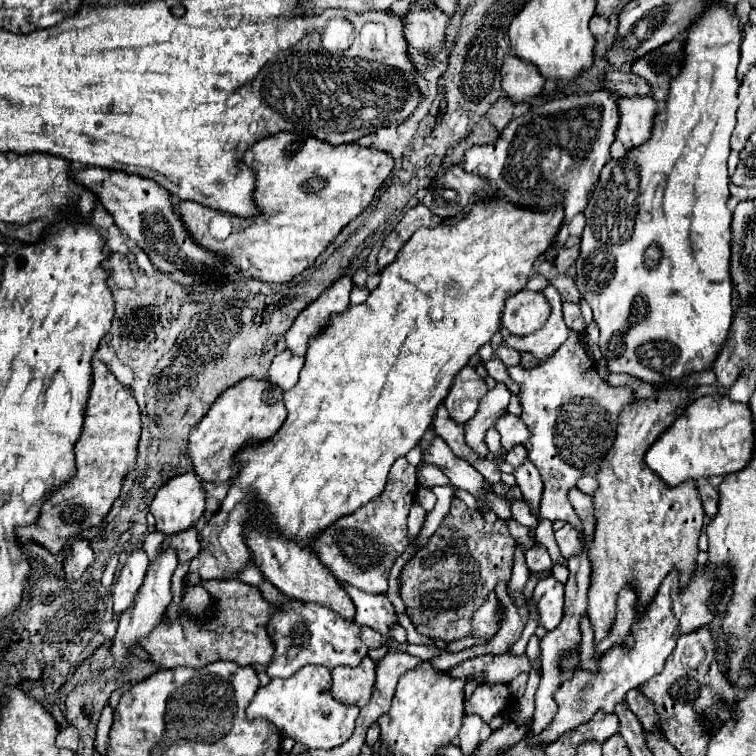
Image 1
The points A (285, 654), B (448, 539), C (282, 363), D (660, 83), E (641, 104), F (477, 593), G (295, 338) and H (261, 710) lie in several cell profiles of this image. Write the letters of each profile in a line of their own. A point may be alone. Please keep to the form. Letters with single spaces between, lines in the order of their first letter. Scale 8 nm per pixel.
A
B F
C
D
E
G
H

